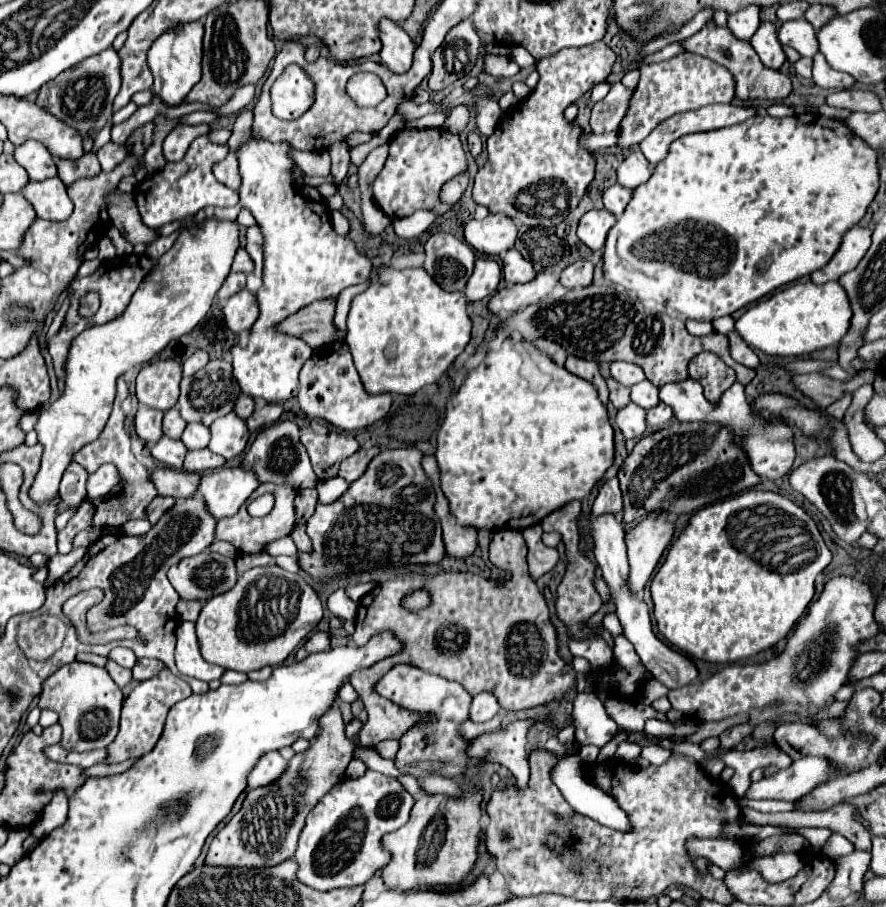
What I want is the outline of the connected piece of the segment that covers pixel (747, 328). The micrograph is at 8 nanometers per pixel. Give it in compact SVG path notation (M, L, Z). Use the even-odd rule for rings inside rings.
M796 282L750 306L736 320L736 332L744 338L746 344L766 354L802 356L838 344L850 328L850 318L850 302L838 282L826 282L822 286L814 282Z

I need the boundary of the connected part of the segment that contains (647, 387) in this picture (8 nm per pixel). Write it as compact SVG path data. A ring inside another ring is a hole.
M644 380L640 384L634 384L630 390L632 390L632 402L642 406L644 410L650 410L650 408L658 406L658 402L660 402L658 388L648 380Z

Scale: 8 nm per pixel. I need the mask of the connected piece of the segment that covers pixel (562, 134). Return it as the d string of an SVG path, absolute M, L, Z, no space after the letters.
M594 42L582 48L566 48L560 50L556 56L542 58L536 62L536 70L540 74L540 80L532 94L522 100L514 110L510 110L500 124L496 126L494 134L486 140L488 150L488 162L478 170L474 180L474 202L486 206L490 212L502 212L510 216L514 222L526 224L526 226L558 226L582 200L588 184L594 178L594 158L578 146L578 136L582 134L582 128L572 126L564 118L564 110L584 96L594 82L604 82L610 74L610 68L614 64L616 56L604 42Z

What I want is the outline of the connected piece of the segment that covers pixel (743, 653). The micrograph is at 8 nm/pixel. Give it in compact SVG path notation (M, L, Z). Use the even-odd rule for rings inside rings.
M746 490L698 510L668 548L664 564L650 582L654 618L660 634L680 652L698 660L724 664L752 658L784 640L814 596L814 578L832 560L814 520L792 500L764 490ZM802 522L800 534L786 536L792 524Z

